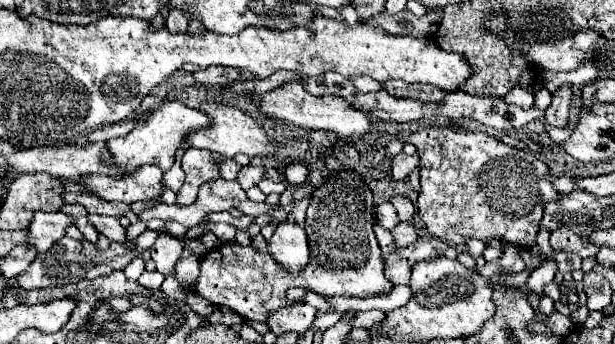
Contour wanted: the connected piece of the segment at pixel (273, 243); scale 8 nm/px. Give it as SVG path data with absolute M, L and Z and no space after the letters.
M281 222L271 240L267 240L267 246L269 254L275 256L275 262L287 268L287 272L299 272L309 262L305 230L295 222Z

